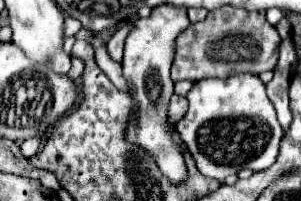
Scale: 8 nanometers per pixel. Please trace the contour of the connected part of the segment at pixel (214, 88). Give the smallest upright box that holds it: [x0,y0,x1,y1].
[176,73,284,183]

